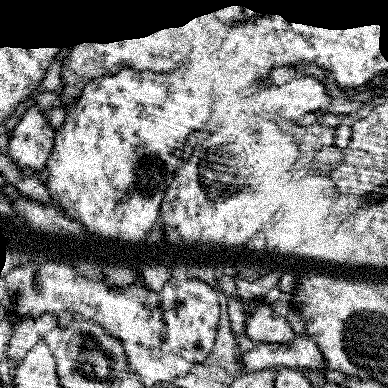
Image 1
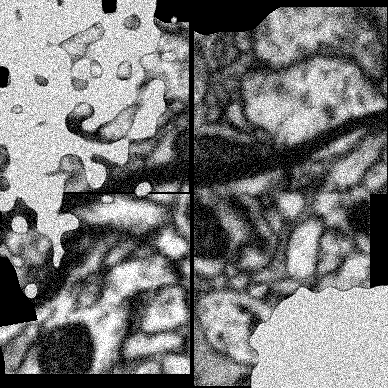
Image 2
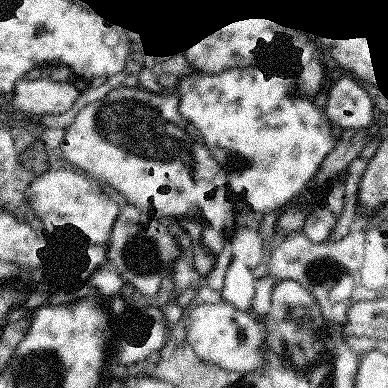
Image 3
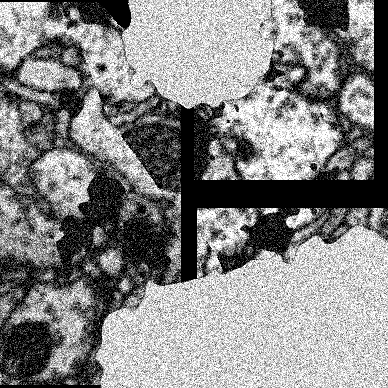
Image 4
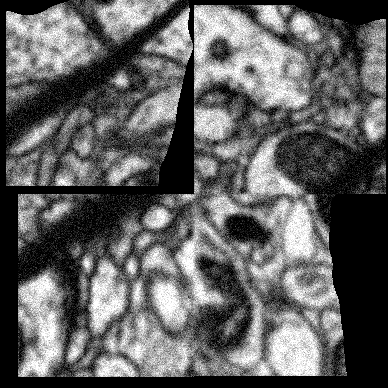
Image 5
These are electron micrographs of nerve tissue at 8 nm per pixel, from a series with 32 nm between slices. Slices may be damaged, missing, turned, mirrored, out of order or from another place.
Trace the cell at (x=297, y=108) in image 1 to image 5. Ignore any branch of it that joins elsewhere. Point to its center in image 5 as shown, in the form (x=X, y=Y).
(x=213, y=125)

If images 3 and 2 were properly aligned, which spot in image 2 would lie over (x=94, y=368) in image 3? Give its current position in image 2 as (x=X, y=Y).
(x=119, y=339)

